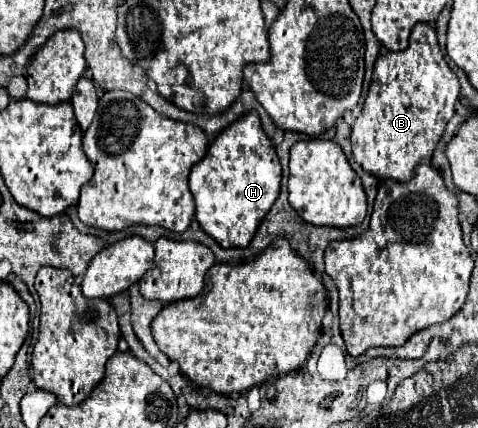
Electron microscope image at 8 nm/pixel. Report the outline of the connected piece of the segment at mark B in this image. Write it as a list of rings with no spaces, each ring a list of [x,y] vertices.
[[[416,25],[404,51],[384,53],[376,59],[362,113],[352,125],[352,153],[356,163],[374,177],[390,177],[406,183],[414,167],[432,157],[446,123],[454,115],[458,95],[458,77],[442,57],[434,25]]]

